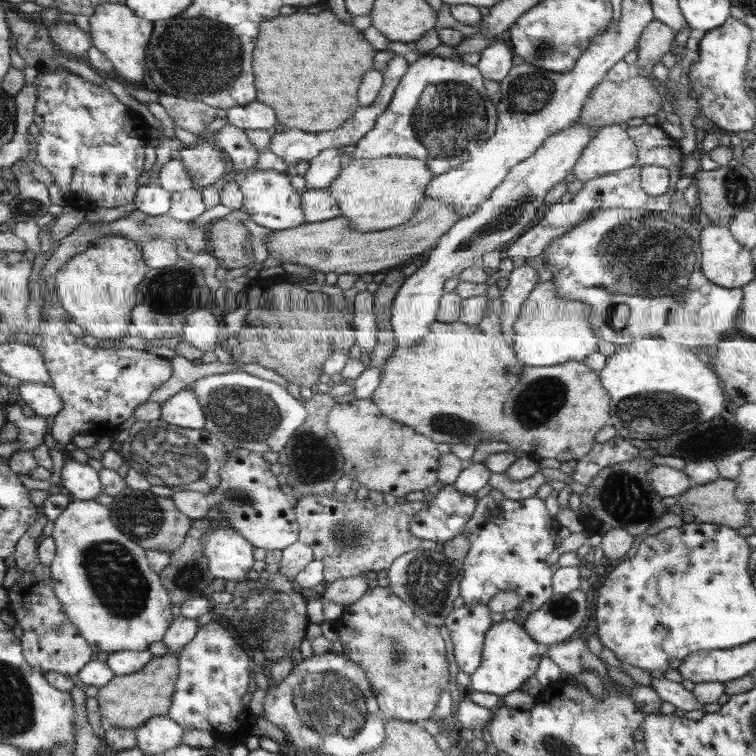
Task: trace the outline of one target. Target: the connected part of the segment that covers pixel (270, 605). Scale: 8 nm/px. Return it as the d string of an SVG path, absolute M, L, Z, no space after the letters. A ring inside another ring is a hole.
M265 569L259 572L259 577L252 581L233 582L223 579L213 579L211 584L204 590L211 590L209 594L203 592L203 596L209 599L212 592L227 592L231 594L233 600L230 602L230 608L237 608L241 613L241 618L221 618L215 622L227 624L227 630L233 628L234 637L239 636L237 640L239 646L247 649L247 653L253 654L255 650L263 653L264 659L269 662L283 658L290 658L293 665L300 664L301 656L299 656L299 644L305 638L305 628L307 628L307 614L305 614L305 606L307 606L307 598L303 598L293 584L285 578L281 573L269 573ZM249 640L257 640L261 644L247 644Z

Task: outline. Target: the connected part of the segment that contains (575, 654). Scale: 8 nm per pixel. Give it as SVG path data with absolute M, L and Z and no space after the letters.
M581 639L558 643L549 647L543 646L543 657L550 658L554 664L566 673L569 678L583 672L581 668L581 653L585 651L585 642Z

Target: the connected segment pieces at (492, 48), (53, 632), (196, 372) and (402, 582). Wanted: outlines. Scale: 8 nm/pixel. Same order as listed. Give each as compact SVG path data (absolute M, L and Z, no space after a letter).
M497 38L480 50L476 67L485 80L500 83L513 66L511 65L513 55L514 52L510 49L505 38Z
M41 513L33 526L15 543L12 555L18 577L6 588L7 610L15 617L17 626L23 631L19 640L22 641L22 655L27 665L39 669L42 674L53 672L71 677L78 675L90 662L93 650L90 644L79 636L78 628L67 620L62 604L59 604L58 597L54 595L50 568L42 565L38 559L38 539L41 536L41 528L47 521L45 513Z
M180 355L172 357L170 363L173 365L171 378L166 380L157 391L150 394L150 400L157 405L161 405L164 400L171 398L198 378L237 370L235 365L228 362L201 363L187 360Z
M415 549L398 556L387 567L388 587L399 600L409 605L426 624L444 627L445 618L453 612L453 601L458 596L458 584L462 575L462 561L447 562L439 552Z

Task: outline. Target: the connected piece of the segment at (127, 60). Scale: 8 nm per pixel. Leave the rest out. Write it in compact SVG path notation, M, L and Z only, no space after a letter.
M101 3L95 7L88 23L90 43L113 65L114 77L125 82L141 81L146 69L146 48L153 26L151 21L135 16L126 5Z

